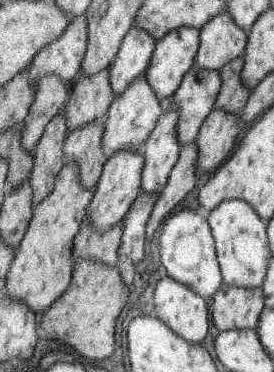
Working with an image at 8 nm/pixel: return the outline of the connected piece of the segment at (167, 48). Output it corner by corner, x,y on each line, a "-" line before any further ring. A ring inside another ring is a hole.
179,27
157,40
157,49
146,70
146,79
159,100
173,98
186,73
197,63
201,30

